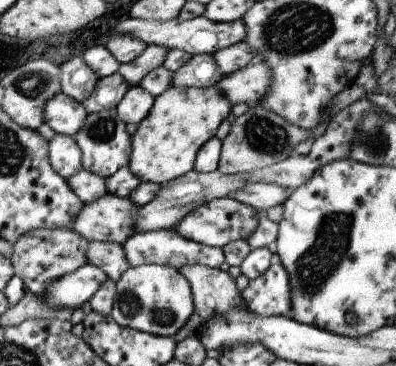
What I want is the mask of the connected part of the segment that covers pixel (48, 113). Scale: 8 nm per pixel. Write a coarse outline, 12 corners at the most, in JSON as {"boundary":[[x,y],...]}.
{"boundary":[[59,92],[46,101],[43,123],[73,137],[88,111]]}

